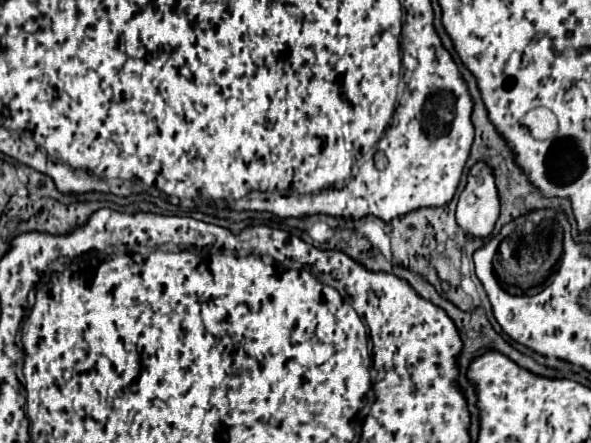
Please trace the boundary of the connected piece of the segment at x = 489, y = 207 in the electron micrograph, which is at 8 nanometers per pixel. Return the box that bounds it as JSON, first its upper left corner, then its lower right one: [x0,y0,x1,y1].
[457,165,499,237]

